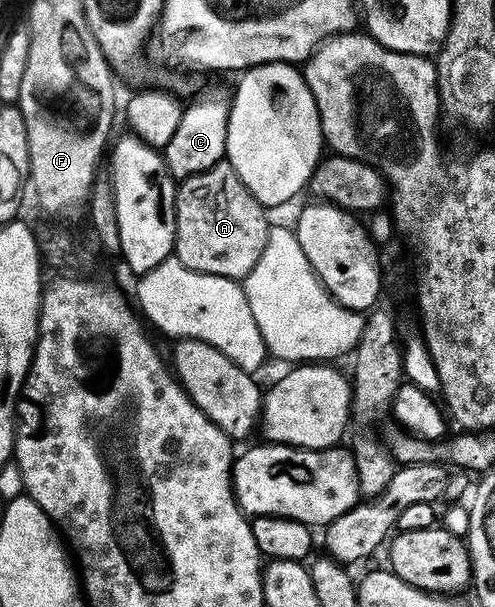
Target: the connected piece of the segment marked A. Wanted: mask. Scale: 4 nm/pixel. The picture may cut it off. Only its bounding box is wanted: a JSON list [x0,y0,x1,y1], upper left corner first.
[173,162,271,281]

